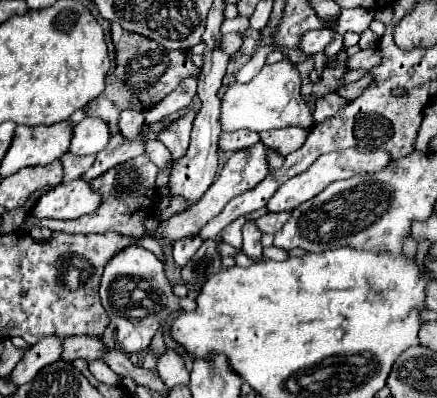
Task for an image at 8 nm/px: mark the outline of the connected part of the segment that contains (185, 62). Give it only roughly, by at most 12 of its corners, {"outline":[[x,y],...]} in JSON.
{"outline":[[117,23],[117,69],[87,107],[115,133],[123,109],[151,109],[183,77],[187,51],[167,51]]}

